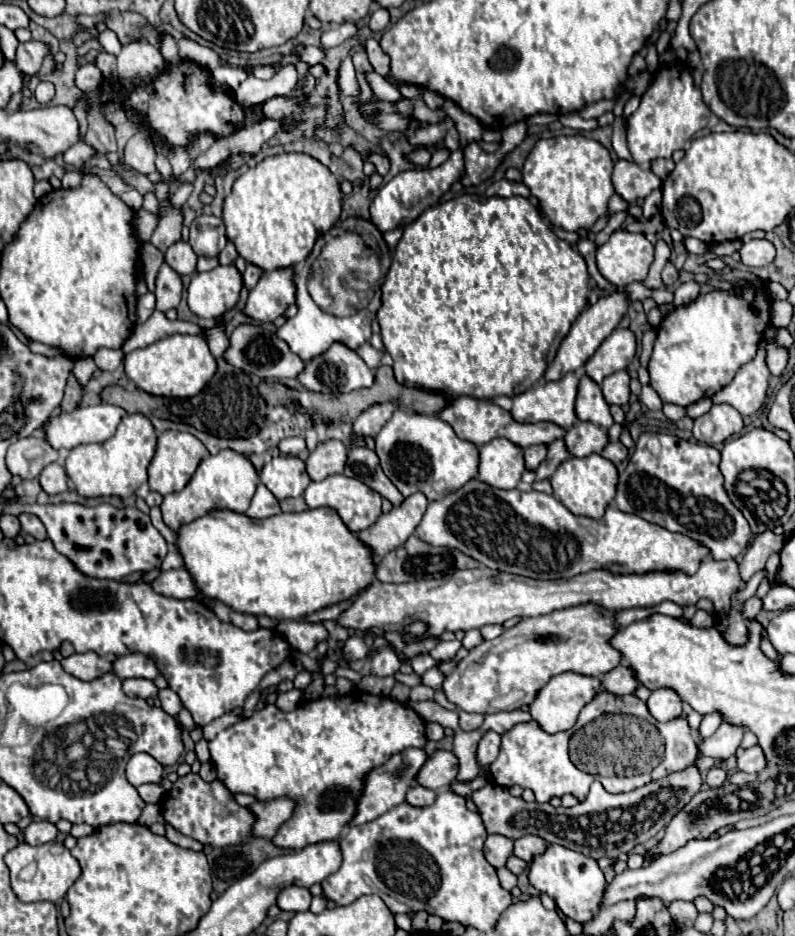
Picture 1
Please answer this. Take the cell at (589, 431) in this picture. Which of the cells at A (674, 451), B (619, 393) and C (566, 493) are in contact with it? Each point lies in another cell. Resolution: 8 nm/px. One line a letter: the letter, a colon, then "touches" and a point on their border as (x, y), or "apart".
A: apart
B: apart
C: touches (586, 455)

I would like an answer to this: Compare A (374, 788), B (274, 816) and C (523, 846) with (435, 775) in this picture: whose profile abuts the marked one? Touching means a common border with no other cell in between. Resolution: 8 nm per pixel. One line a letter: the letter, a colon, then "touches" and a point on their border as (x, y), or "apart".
A: touches (420, 769)
B: apart
C: apart

